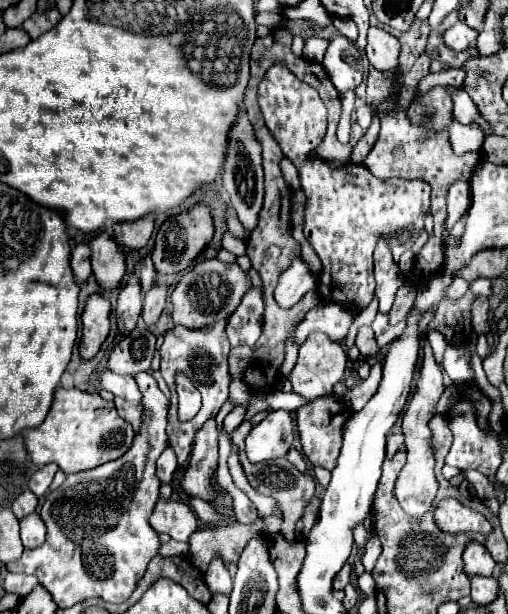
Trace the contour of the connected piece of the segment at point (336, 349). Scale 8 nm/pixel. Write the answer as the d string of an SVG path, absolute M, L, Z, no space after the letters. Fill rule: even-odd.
M311 333L307 341L299 347L297 362L289 377L292 390L303 395L305 399L317 399L323 393L325 395L331 393L333 385L343 379L345 363L347 363L347 351L343 351L341 343L331 341L329 337L325 337L325 333ZM313 365L319 365L319 367L313 367Z

